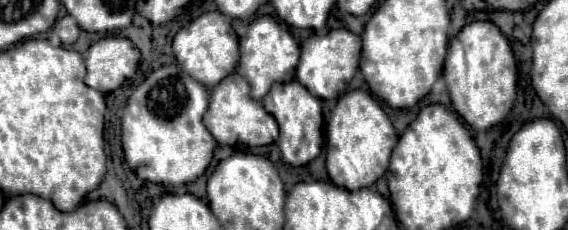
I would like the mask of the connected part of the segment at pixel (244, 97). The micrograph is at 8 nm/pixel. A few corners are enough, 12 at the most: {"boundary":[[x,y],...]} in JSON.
{"boundary":[[238,72],[214,86],[204,126],[220,146],[266,146],[278,124]]}

